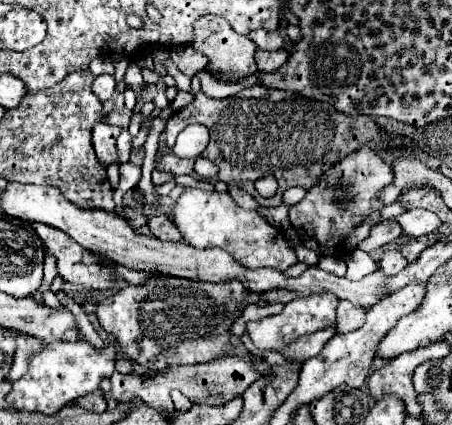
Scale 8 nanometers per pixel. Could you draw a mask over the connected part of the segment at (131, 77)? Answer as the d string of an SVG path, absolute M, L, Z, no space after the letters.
M129 64L129 68L127 68L127 72L124 75L124 82L126 85L131 86L137 97L139 97L142 91L142 85L144 84L143 76L141 76L141 70L139 70L139 66L137 64Z

